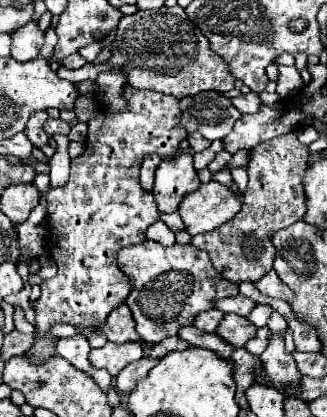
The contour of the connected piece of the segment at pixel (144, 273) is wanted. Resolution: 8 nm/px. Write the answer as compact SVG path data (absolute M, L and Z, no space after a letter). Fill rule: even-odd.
M146 240L138 246L126 246L118 252L118 268L132 284L132 294L126 304L136 320L136 332L146 344L158 344L166 336L176 336L178 328L188 326L194 314L214 308L214 302L220 298L238 294L238 284L224 280L210 264L206 252L194 248L192 244L176 242L174 246L164 248L162 244Z

